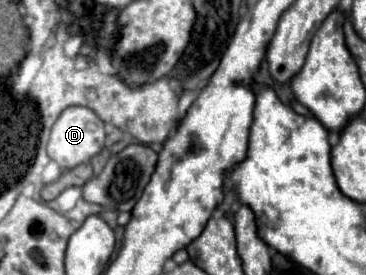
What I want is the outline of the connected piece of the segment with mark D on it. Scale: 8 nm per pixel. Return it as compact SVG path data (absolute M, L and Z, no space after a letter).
M70 106L60 114L56 124L52 126L50 142L48 142L48 156L54 162L58 162L62 170L72 170L78 164L90 162L90 158L102 150L104 138L106 138L104 122L92 110L82 108L82 106Z

